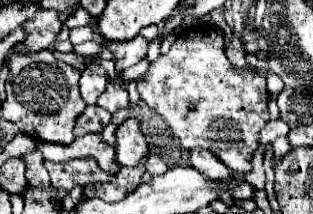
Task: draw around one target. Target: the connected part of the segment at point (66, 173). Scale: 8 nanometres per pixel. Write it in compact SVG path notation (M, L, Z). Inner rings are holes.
M79 158L69 162L47 162L45 166L51 176L51 186L71 192L75 186L87 186L89 182L109 182L109 174L105 174L93 158Z

